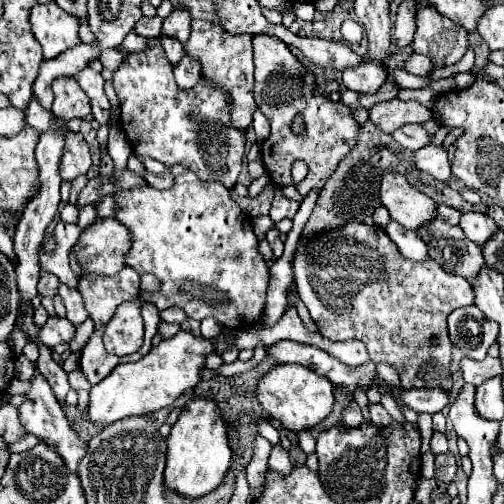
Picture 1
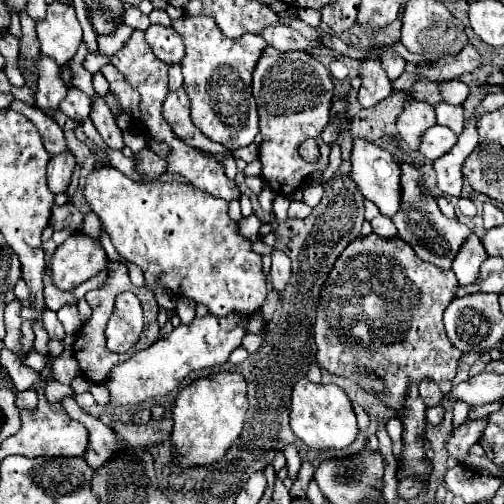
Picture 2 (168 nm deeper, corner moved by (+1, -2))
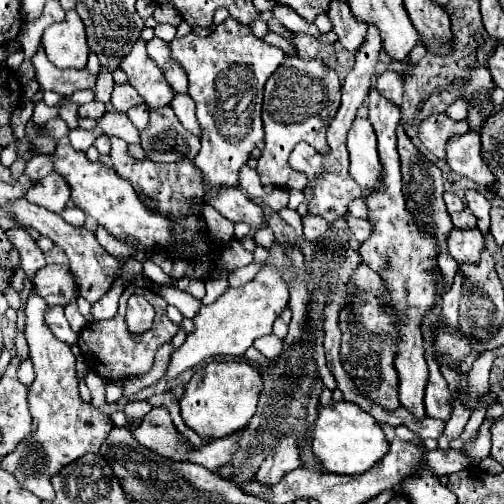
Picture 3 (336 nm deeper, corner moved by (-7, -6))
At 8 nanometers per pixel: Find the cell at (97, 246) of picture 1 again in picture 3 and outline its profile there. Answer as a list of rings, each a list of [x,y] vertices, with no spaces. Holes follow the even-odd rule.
[[[46,265],[44,269],[40,269],[36,273],[34,285],[38,289],[38,295],[44,297],[50,307],[66,307],[80,293],[80,287],[76,287],[76,277],[70,273],[70,267],[62,265]]]

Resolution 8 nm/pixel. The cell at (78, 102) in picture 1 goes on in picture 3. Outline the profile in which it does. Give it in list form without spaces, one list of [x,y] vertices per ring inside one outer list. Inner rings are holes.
[[[90,101],[90,103],[78,107],[78,115],[80,115],[80,117],[100,119],[104,113],[106,113],[106,109],[104,109],[104,103],[100,103],[100,101]]]

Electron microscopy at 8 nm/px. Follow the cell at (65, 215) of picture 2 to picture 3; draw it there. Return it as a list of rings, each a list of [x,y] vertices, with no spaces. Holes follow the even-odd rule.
[[[20,199],[16,205],[14,205],[14,215],[20,223],[28,225],[28,227],[34,227],[40,231],[40,235],[44,237],[50,237],[56,245],[60,245],[68,259],[70,259],[70,267],[72,267],[72,273],[78,277],[78,283],[80,283],[80,295],[94,303],[98,301],[108,289],[110,289],[110,283],[112,283],[112,277],[116,273],[116,269],[120,267],[120,263],[116,263],[116,259],[112,255],[108,255],[100,243],[96,241],[94,233],[88,231],[86,227],[76,227],[76,225],[70,225],[66,223],[58,213],[54,211],[48,211],[46,207],[40,207],[40,205],[34,205],[34,203],[28,203],[26,199]]]

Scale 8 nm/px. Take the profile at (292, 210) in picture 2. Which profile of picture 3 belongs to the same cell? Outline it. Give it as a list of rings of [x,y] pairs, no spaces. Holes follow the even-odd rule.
[[[304,215],[302,217],[302,227],[304,227],[304,237],[306,239],[318,239],[326,229],[328,229],[328,221],[320,219],[320,215]]]

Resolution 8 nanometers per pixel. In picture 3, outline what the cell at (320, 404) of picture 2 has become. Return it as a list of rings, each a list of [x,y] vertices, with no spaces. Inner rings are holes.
[[[348,401],[318,407],[316,421],[310,423],[312,451],[328,473],[364,473],[388,453],[388,441],[376,419]]]

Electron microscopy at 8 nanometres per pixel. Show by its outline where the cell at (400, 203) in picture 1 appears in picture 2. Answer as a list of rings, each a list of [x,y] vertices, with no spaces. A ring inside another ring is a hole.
[[[366,139],[352,141],[352,181],[356,183],[358,191],[370,199],[382,215],[392,217],[400,207],[400,167],[396,159],[386,151]]]

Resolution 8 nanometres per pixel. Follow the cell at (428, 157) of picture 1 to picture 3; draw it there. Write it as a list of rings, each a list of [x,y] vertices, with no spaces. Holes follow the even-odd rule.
[[[466,189],[464,195],[468,201],[468,209],[478,217],[478,229],[486,233],[490,227],[490,201],[476,189]]]

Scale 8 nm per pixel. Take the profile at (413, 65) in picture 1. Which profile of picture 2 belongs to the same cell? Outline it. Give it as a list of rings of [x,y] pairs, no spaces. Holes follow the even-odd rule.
[[[458,80],[446,81],[437,85],[442,94],[443,101],[451,105],[463,104],[469,94],[469,88]]]

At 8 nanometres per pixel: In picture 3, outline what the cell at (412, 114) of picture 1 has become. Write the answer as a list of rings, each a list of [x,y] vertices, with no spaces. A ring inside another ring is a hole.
[[[446,113],[440,115],[430,115],[420,123],[418,127],[418,137],[426,145],[430,153],[434,153],[438,159],[444,159],[444,143],[454,135],[454,133],[466,133],[468,123],[466,121],[452,121]]]

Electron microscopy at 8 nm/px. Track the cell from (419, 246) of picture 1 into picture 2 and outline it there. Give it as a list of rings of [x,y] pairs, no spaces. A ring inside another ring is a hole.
[[[378,215],[376,219],[370,221],[370,225],[372,225],[372,231],[374,231],[376,235],[384,237],[384,239],[392,239],[392,237],[396,237],[396,227],[394,227],[392,219],[386,217],[386,215]]]

